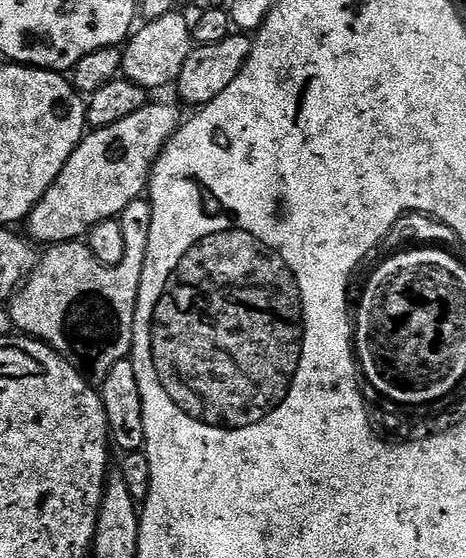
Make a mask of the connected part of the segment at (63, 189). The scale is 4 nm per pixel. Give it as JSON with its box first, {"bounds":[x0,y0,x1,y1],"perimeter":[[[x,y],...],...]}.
{"bounds":[26,105,182,246],"perimeter":[[[143,105],[134,115],[126,115],[126,119],[114,123],[105,129],[92,129],[83,139],[80,146],[70,155],[66,167],[54,179],[54,183],[42,195],[42,199],[33,207],[26,218],[28,225],[27,236],[33,242],[45,241],[45,246],[59,245],[62,241],[74,241],[83,238],[99,221],[111,221],[119,218],[120,212],[131,201],[136,201],[145,196],[148,188],[148,177],[152,173],[152,165],[158,155],[164,150],[164,144],[176,134],[182,124],[182,116],[172,105]]]}

